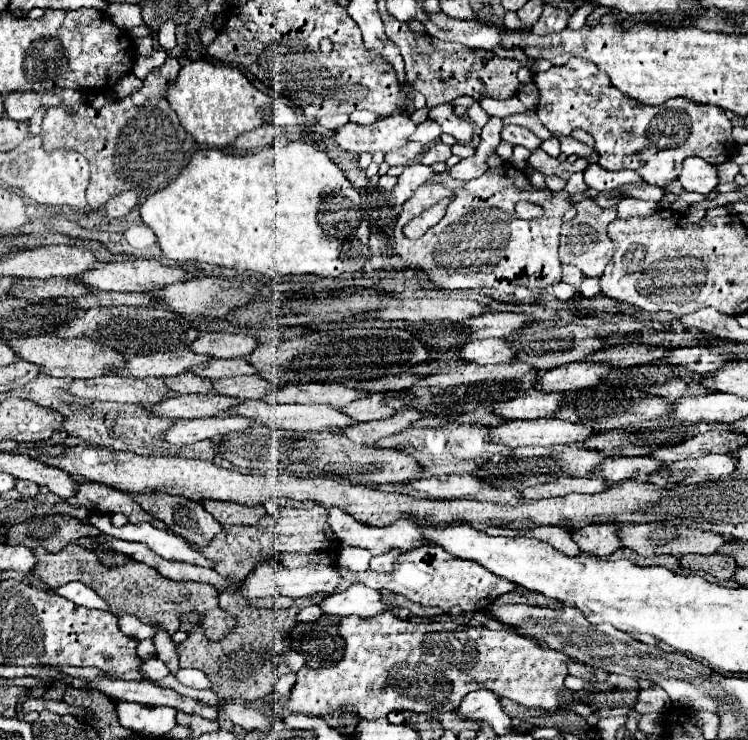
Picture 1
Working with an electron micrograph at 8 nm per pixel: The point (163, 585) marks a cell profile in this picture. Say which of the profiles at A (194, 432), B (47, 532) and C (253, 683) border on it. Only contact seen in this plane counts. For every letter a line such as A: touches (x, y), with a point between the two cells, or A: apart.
A: apart
B: touches (52, 552)
C: touches (227, 612)

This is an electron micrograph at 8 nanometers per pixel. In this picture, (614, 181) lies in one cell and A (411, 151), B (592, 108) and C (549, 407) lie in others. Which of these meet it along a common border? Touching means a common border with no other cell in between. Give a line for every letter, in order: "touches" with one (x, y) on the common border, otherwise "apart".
A: apart
B: touches (622, 170)
C: apart

